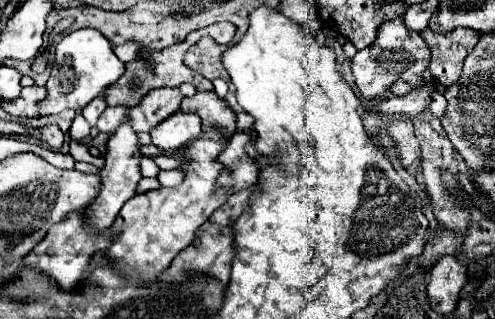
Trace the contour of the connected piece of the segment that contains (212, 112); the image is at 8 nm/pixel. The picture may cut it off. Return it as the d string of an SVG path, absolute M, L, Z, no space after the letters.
M197 91L193 97L183 99L183 111L195 111L203 119L203 127L225 127L229 135L235 131L235 113L225 99L215 91Z

